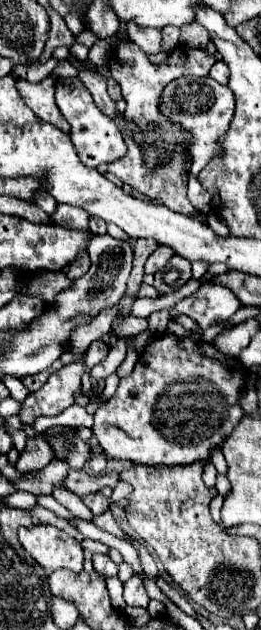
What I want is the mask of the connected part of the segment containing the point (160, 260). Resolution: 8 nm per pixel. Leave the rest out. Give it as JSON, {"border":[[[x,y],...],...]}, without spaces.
{"border":[[[158,245],[158,249],[148,257],[146,261],[146,273],[156,273],[160,271],[174,255],[174,249],[168,245]]]}

